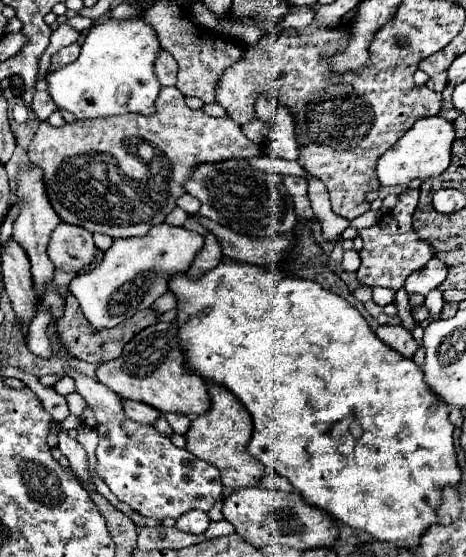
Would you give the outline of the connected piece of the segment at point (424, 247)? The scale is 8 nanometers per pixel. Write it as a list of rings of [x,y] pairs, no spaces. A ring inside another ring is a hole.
[[[406,189],[398,197],[398,205],[390,213],[386,213],[376,225],[358,231],[360,237],[364,239],[364,249],[360,251],[362,263],[360,269],[356,271],[356,277],[362,285],[368,287],[380,285],[398,291],[400,287],[404,287],[404,281],[410,273],[424,267],[432,259],[434,249],[426,241],[420,241],[412,231],[412,213],[416,203],[418,203],[418,189]]]

